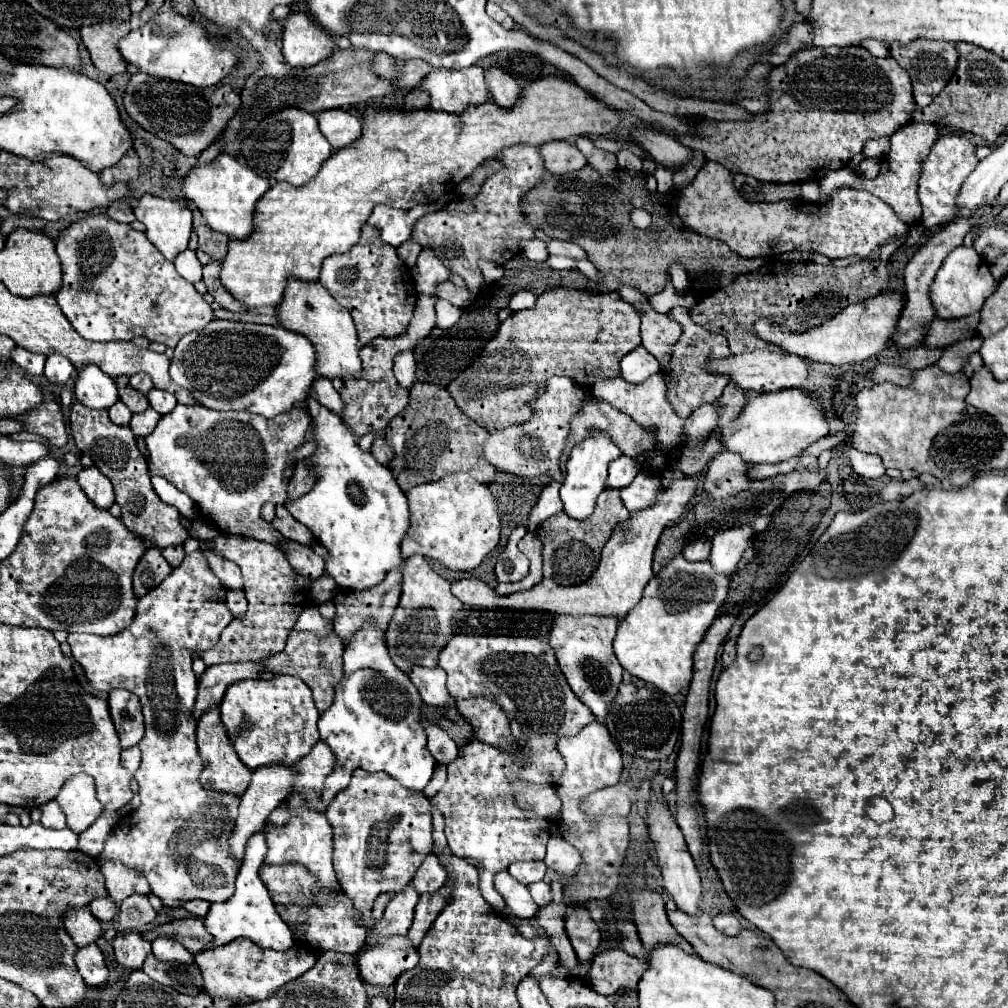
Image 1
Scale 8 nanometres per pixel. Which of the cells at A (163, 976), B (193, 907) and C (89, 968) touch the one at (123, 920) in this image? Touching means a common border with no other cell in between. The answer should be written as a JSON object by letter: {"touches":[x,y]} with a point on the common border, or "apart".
{"A":"apart","B":"apart","C":"apart"}

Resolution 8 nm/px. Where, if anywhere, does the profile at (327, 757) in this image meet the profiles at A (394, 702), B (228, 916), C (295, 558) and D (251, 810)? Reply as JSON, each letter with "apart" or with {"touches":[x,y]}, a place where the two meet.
{"A":{"touches":[331,769]},"B":{"touches":[267,846]},"C":"apart","D":{"touches":[292,784]}}

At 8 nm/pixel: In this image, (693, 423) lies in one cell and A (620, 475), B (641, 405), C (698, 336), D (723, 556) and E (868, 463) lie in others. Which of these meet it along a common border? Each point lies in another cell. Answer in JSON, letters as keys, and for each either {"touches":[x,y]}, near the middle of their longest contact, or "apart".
{"A":"apart","B":{"touches":[682,428]},"C":{"touches":[700,406]},"D":"apart","E":"apart"}

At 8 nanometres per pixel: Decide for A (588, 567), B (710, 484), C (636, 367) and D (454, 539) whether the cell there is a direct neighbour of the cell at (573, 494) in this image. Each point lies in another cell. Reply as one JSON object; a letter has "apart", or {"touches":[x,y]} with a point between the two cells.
{"A":{"touches":[590,514]},"B":"apart","C":"apart","D":"apart"}

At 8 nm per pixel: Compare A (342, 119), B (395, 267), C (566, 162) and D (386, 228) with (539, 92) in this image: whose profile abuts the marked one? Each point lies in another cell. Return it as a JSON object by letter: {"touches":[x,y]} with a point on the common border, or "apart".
{"A":{"touches":[355,141]},"B":{"touches":[342,252]},"C":{"touches":[555,140]},"D":{"touches":[400,208]}}

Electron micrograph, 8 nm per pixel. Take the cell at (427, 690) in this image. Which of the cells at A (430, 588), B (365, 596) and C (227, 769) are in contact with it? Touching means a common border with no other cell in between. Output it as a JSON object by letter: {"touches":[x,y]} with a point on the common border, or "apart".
{"A":{"touches":[421,666]},"B":"apart","C":"apart"}

